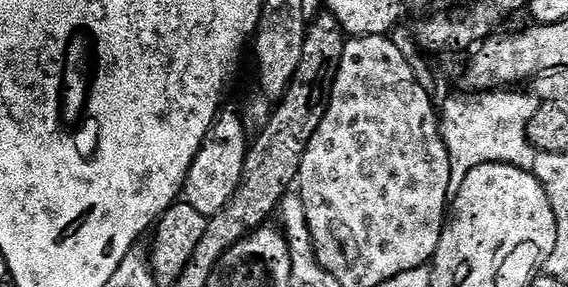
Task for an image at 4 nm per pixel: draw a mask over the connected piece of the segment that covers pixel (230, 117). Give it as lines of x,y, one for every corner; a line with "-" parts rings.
237,111
219,112
188,170
184,200
192,206
192,210
200,210
200,214
209,218
228,206
228,198
236,194
236,186
240,186
240,178
244,174
247,147
248,133
241,115

